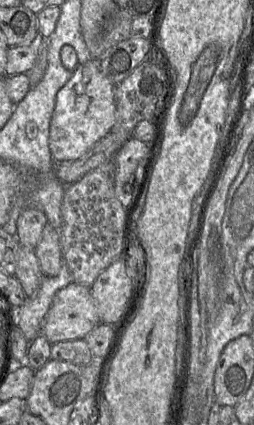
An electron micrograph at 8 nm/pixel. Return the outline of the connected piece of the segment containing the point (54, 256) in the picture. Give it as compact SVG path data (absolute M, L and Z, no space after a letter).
M48 222L35 248L35 253L45 276L54 277L58 275L62 266L59 231L56 231Z

